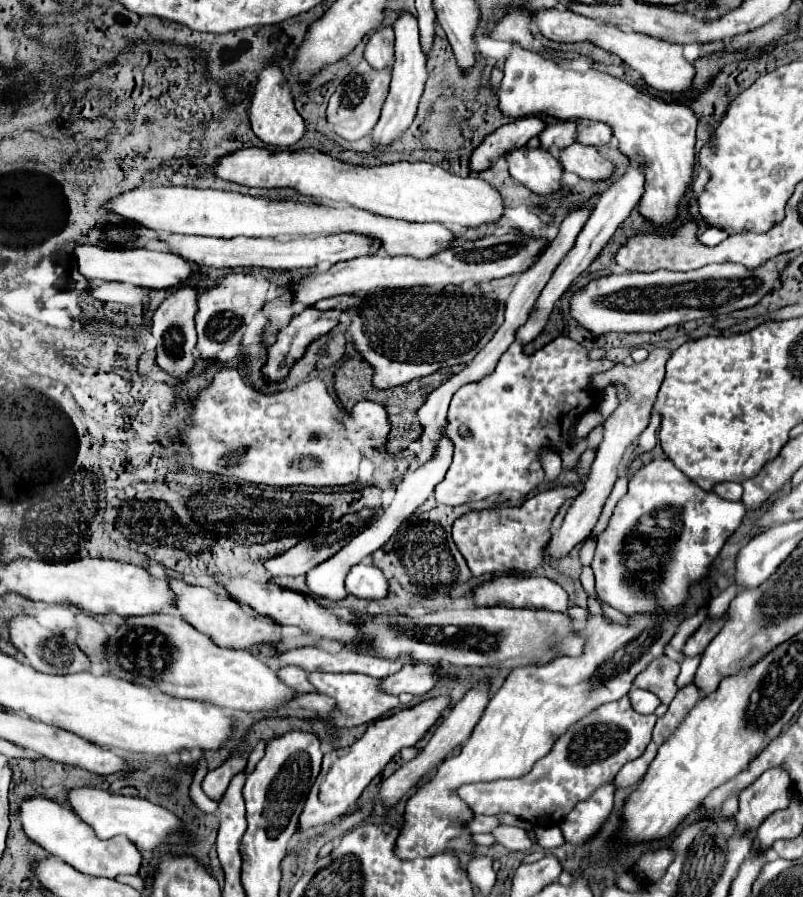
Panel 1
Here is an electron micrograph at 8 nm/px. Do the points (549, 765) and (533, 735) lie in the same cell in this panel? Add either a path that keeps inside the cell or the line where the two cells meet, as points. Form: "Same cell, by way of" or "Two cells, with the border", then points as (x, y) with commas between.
Two cells, with the border (496, 781), (504, 778), (519, 778), (529, 773), (533, 765), (549, 753), (554, 742), (563, 733), (566, 733), (566, 730), (571, 725), (585, 717)

